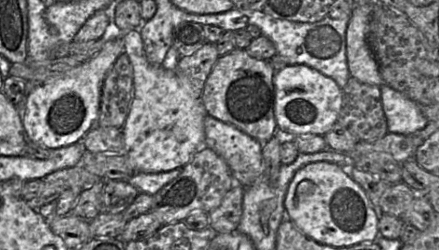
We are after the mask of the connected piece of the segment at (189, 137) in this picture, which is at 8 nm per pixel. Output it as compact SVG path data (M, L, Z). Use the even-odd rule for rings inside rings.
M137 29L122 35L124 51L133 69L133 100L123 126L123 153L136 172L159 173L183 168L205 145L204 120L208 115L202 96L192 92L184 76L176 70L151 64Z

